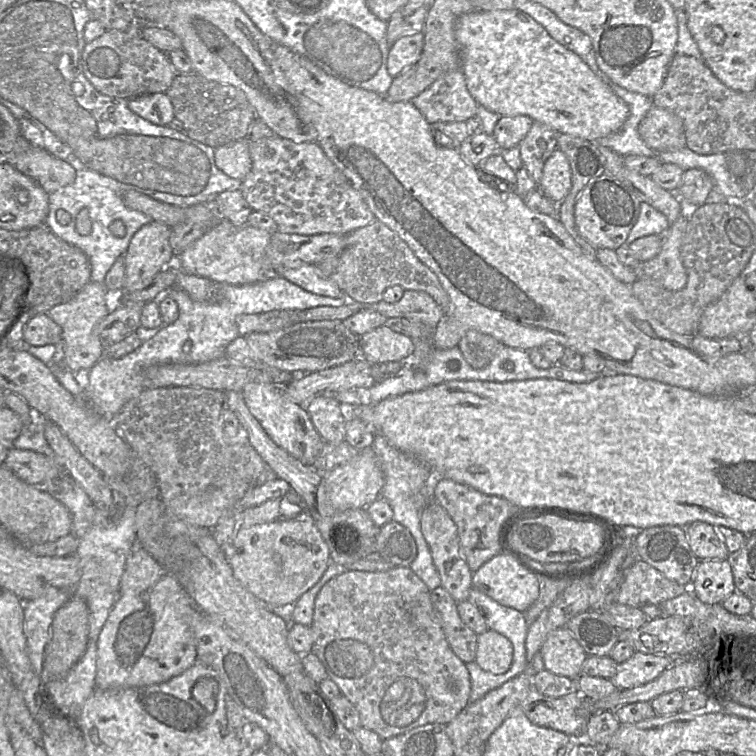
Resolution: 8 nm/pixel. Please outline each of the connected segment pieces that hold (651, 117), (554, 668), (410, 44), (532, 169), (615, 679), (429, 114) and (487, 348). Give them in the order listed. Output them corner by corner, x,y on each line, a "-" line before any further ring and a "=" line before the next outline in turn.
655,105
640,121
638,133
656,153
676,151
686,146
682,120
673,112
=
566,627
548,635
540,655
544,669
569,678
577,678
582,674
582,665
588,656
=
418,32
400,37
390,48
387,71
394,78
416,64
423,50
424,34
=
533,121
530,130
518,144
523,167
537,186
542,177
545,161
557,148
557,134
551,127
=
635,652
627,661
618,664
617,672
610,680
618,688
618,690
635,688
653,681
675,662
675,658
668,656
=
462,70
445,73
411,102
430,124
439,122
466,122
476,117
481,107
468,91
466,78
=
469,330
458,345
465,360
475,369
487,366
504,344
490,335

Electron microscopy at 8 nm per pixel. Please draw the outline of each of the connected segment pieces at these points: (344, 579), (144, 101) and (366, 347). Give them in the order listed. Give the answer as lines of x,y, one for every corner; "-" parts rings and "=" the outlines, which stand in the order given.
394,567
383,572
345,571
330,579
320,590
314,605
314,615
310,625
313,632
312,652
323,664
328,677
340,688
341,693
359,712
361,726
378,734
383,740
404,734
416,727
429,723
446,725
452,721
468,704
471,692
470,674
465,663
452,651
443,631
436,611
431,591
410,567
=
166,93
147,94
128,100
129,109
149,122
168,126
174,119
174,107
=
380,326
360,336
360,357
374,364
401,361
414,351
413,340

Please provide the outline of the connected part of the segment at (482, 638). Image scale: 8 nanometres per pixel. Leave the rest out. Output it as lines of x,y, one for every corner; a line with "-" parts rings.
487,629
478,635
475,660
484,671
504,674
512,665
513,645
504,635

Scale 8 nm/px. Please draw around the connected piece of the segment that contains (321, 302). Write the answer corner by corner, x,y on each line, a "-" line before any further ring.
280,276
269,277
262,281
245,285
218,282
216,284
215,299
211,302
195,301
185,291
176,286
160,292
159,297
169,295
176,301
179,307
178,318
171,324
161,326
153,337
143,341
137,349
126,356
119,359
100,358
87,373
84,398
90,405
107,418
113,419
127,402
136,398
145,390
141,385
141,372
143,368
165,363
201,364
224,357
227,346
239,337
236,318
241,314
259,314
275,310
306,310
319,306
340,307
349,302
347,297
332,298
308,292

